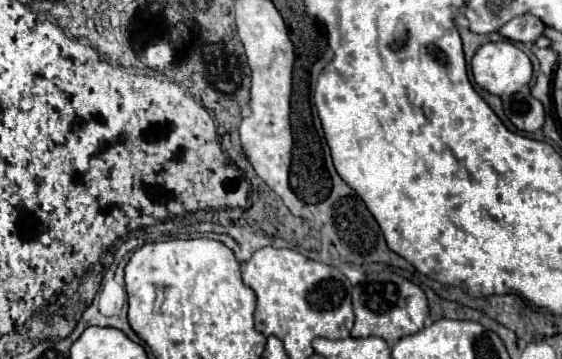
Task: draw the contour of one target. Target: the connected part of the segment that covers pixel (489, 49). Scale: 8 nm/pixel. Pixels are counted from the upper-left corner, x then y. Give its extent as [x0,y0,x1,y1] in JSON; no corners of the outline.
[471,42,533,96]

